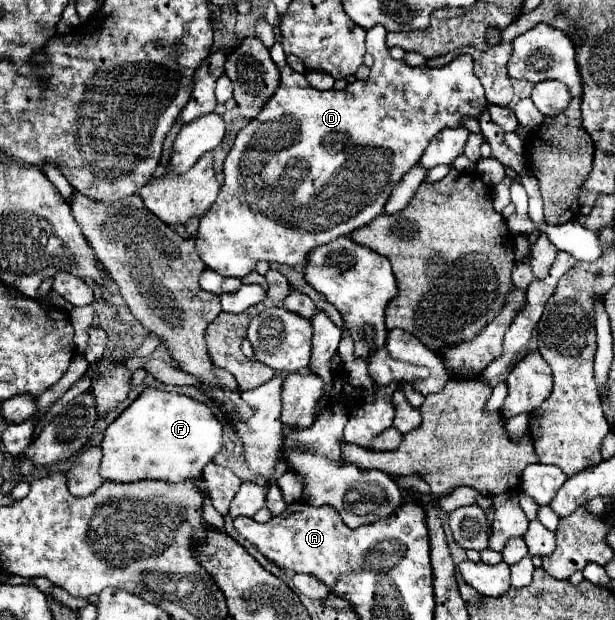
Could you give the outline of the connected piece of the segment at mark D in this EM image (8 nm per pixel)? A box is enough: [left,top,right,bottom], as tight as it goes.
[196,27,487,277]

